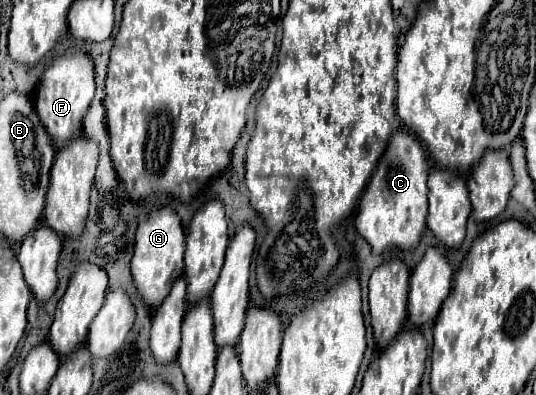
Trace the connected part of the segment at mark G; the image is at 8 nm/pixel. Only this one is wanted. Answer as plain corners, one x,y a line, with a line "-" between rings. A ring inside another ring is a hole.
169,206
149,214
147,220
139,224
135,254
131,260
131,276
139,296
151,310
155,310
165,300
173,282
179,280
179,276
183,274
183,252
185,252
185,232
181,228
179,216

